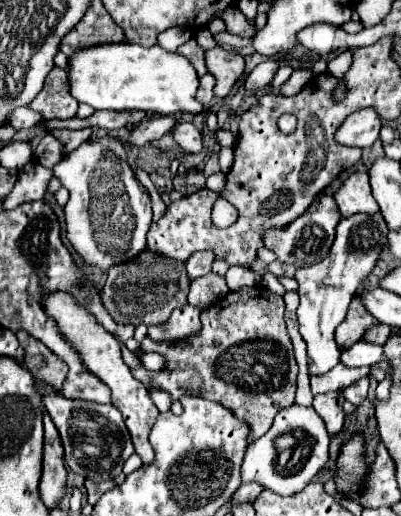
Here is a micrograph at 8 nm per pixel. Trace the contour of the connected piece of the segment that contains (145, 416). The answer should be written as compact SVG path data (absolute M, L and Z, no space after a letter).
M64 292L50 294L48 298L44 298L44 308L58 322L64 336L82 354L82 362L88 366L88 370L92 370L92 374L96 374L112 390L112 404L122 412L124 422L130 430L134 448L136 448L138 456L144 460L144 466L150 466L154 462L154 448L150 446L148 436L150 436L150 430L152 430L154 422L158 420L160 412L154 406L154 402L150 400L150 394L144 388L144 384L140 384L140 380L136 380L134 374L130 372L130 368L124 364L120 344L106 330L100 330L100 326L96 326L94 318L82 306L78 306L70 294L64 294Z

